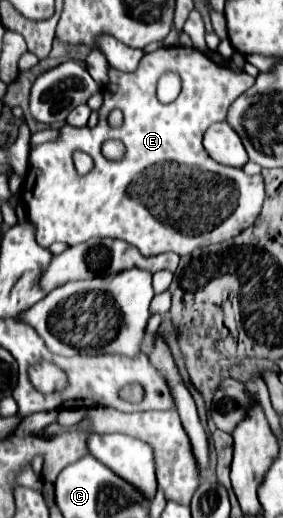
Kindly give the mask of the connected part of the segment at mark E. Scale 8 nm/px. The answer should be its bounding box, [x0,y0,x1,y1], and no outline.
[20,46,264,256]

